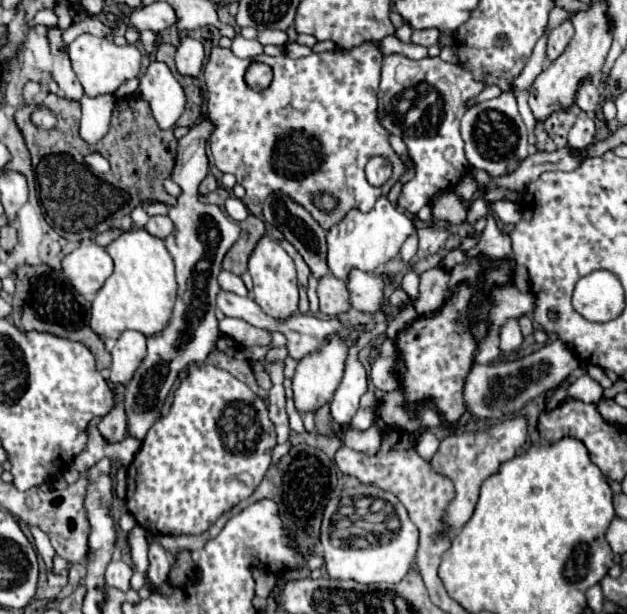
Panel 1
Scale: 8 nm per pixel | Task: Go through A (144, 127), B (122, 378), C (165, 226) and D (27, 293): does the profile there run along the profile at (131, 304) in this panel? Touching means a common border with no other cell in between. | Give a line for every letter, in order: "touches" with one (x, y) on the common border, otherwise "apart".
A: touches (122, 217)
B: touches (134, 330)
C: touches (153, 235)
D: touches (91, 326)

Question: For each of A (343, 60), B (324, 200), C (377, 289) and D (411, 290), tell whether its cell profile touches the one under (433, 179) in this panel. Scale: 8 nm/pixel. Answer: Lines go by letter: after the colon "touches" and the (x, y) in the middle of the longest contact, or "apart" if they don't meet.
A: touches (377, 100)
B: apart
C: apart
D: apart

